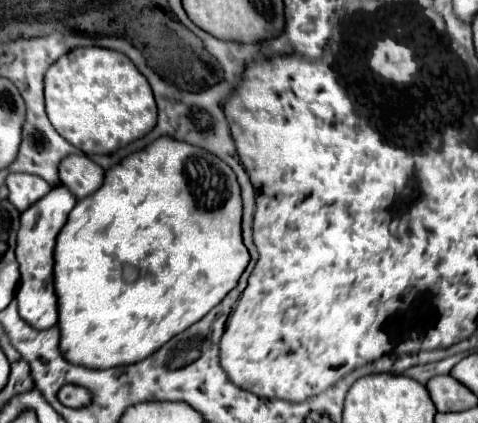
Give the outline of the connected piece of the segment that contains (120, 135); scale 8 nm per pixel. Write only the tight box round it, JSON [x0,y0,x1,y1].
[45,48,157,156]

